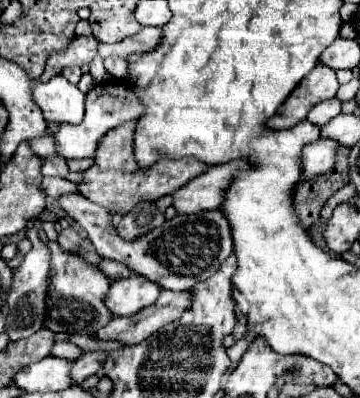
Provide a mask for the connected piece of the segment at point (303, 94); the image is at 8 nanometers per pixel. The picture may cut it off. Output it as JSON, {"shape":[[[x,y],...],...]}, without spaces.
{"shape":[[[317,64],[301,82],[299,86],[291,92],[287,102],[279,108],[279,114],[275,114],[267,126],[271,130],[283,130],[283,128],[293,128],[295,124],[303,122],[309,114],[309,110],[325,102],[329,98],[335,98],[335,92],[339,88],[335,70]]]}

